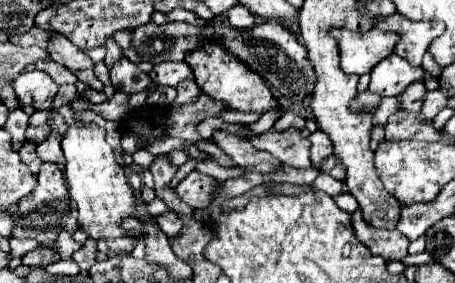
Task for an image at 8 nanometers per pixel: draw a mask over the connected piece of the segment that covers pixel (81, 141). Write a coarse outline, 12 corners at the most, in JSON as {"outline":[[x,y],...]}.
{"outline":[[96,123],[62,135],[78,225],[130,253],[134,213],[124,169]]}

